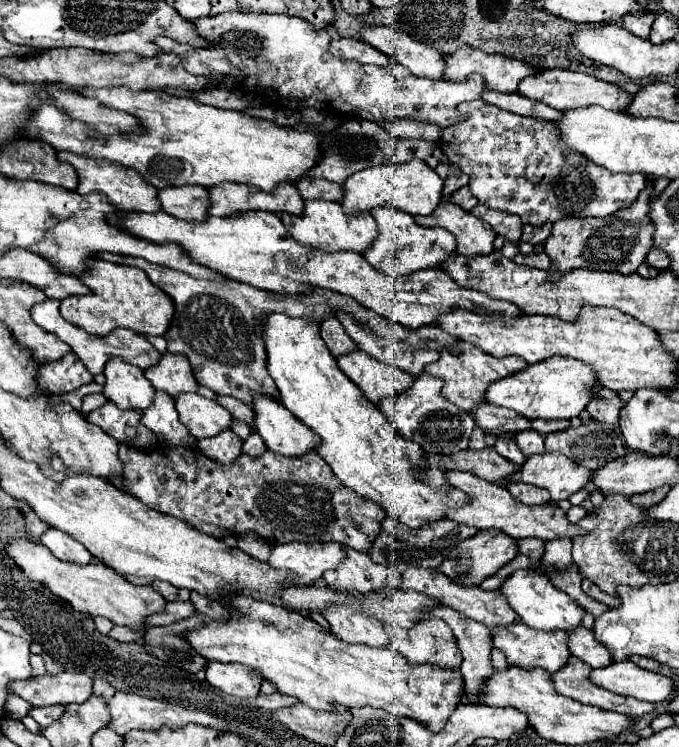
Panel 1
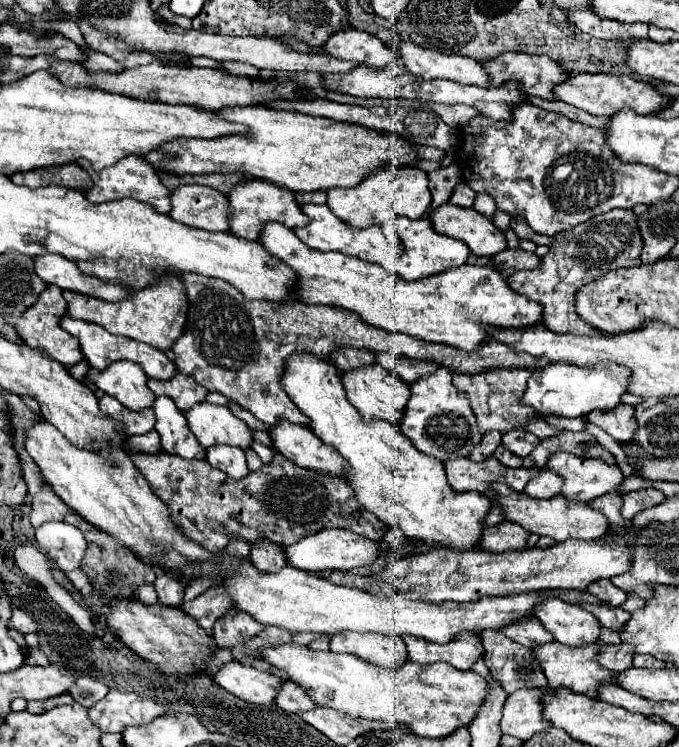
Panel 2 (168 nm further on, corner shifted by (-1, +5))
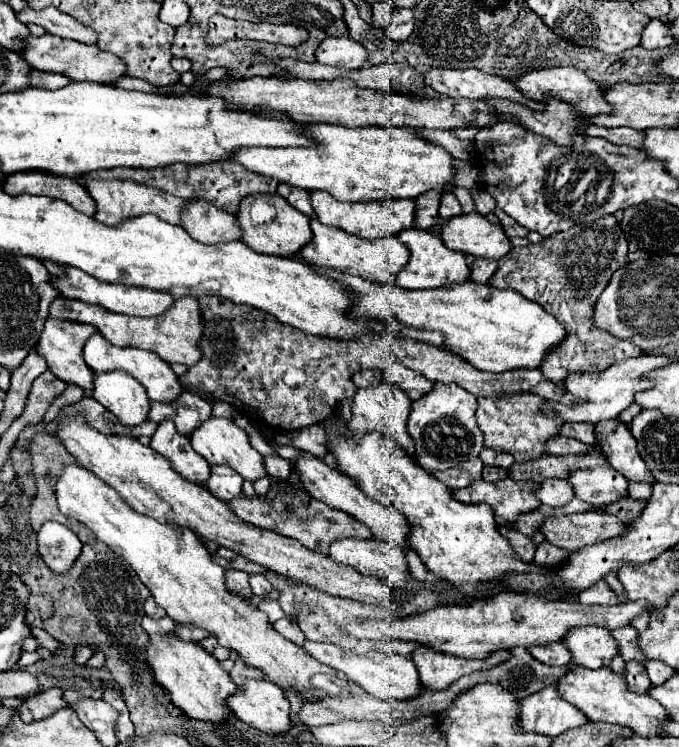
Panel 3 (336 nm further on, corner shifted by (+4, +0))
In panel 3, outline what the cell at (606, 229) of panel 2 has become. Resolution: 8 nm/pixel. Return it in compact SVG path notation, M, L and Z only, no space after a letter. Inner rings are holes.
M614 215L596 219L590 225L574 225L568 231L544 239L540 245L530 243L528 247L512 249L500 259L490 285L496 289L518 291L526 299L542 305L566 329L566 337L540 365L540 371L550 381L562 383L570 371L602 371L616 361L642 355L634 343L612 337L594 327L590 319L598 295L604 291L612 273L624 265L628 265L628 243Z

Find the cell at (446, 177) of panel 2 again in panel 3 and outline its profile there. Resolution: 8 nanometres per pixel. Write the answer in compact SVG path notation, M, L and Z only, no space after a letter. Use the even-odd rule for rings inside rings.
M426 191L418 197L418 207L416 207L416 227L420 229L432 229L436 223L440 223L438 217L438 207L440 207L440 193L438 191Z

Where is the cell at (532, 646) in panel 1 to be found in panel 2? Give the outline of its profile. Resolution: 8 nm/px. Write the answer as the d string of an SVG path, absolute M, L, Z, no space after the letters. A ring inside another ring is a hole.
M549 642L545 646L533 648L533 654L535 654L535 660L541 664L541 668L543 668L545 676L549 680L549 686L553 690L567 688L571 692L585 694L585 696L591 696L591 698L597 700L599 698L597 696L599 686L615 684L615 672L599 666L599 662L595 660L595 654L599 654L599 646L597 644L583 646L583 648L571 648L571 646L559 644L559 642Z

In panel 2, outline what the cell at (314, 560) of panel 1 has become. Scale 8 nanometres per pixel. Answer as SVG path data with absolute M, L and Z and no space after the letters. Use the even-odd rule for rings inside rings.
M321 530L317 534L311 534L303 540L299 540L293 546L285 548L287 562L299 570L305 572L331 572L331 570L353 570L371 566L381 556L381 544L371 542L369 538L363 538L351 530Z

